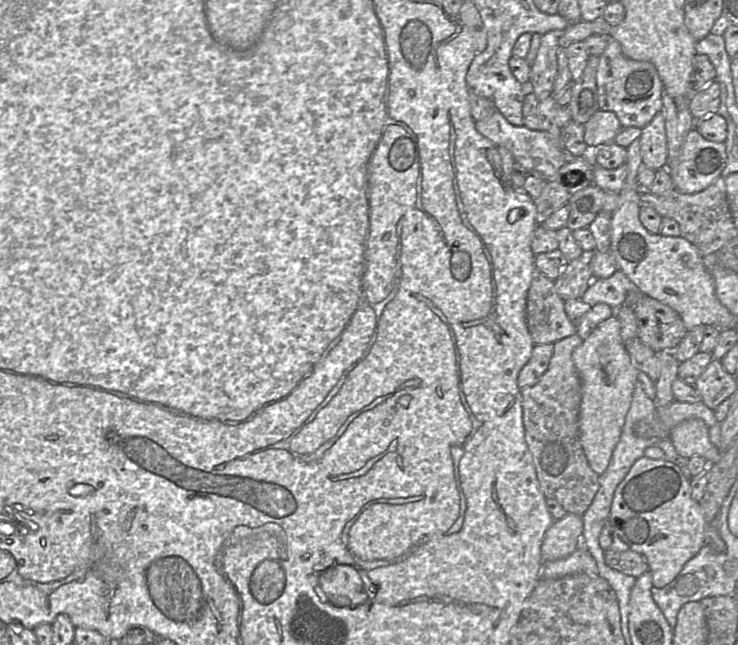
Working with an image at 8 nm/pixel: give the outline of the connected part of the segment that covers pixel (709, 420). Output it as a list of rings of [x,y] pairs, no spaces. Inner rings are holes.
[[[674,400],[668,405],[656,405],[656,412],[661,423],[671,431],[680,422],[699,418],[710,428],[717,424],[714,410],[703,402],[687,403]]]

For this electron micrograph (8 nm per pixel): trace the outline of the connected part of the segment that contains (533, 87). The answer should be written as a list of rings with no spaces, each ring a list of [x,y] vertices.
[[[550,31],[541,36],[536,58],[530,65],[529,82],[524,84],[538,100],[551,96],[557,71],[556,53],[560,45],[560,32]]]

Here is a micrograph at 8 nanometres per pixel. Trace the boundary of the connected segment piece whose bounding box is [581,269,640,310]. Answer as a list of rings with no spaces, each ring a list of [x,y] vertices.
[[[617,269],[608,278],[593,279],[581,299],[591,307],[605,303],[615,310],[623,305],[632,292],[640,292],[640,290],[624,272]]]

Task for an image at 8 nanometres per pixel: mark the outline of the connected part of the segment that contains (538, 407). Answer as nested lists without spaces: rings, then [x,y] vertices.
[[[577,334],[555,342],[546,372],[535,385],[521,390],[525,440],[540,488],[546,499],[557,501],[568,513],[579,516],[588,510],[599,489],[599,475],[589,466],[578,429],[581,381],[572,353],[582,342]]]

